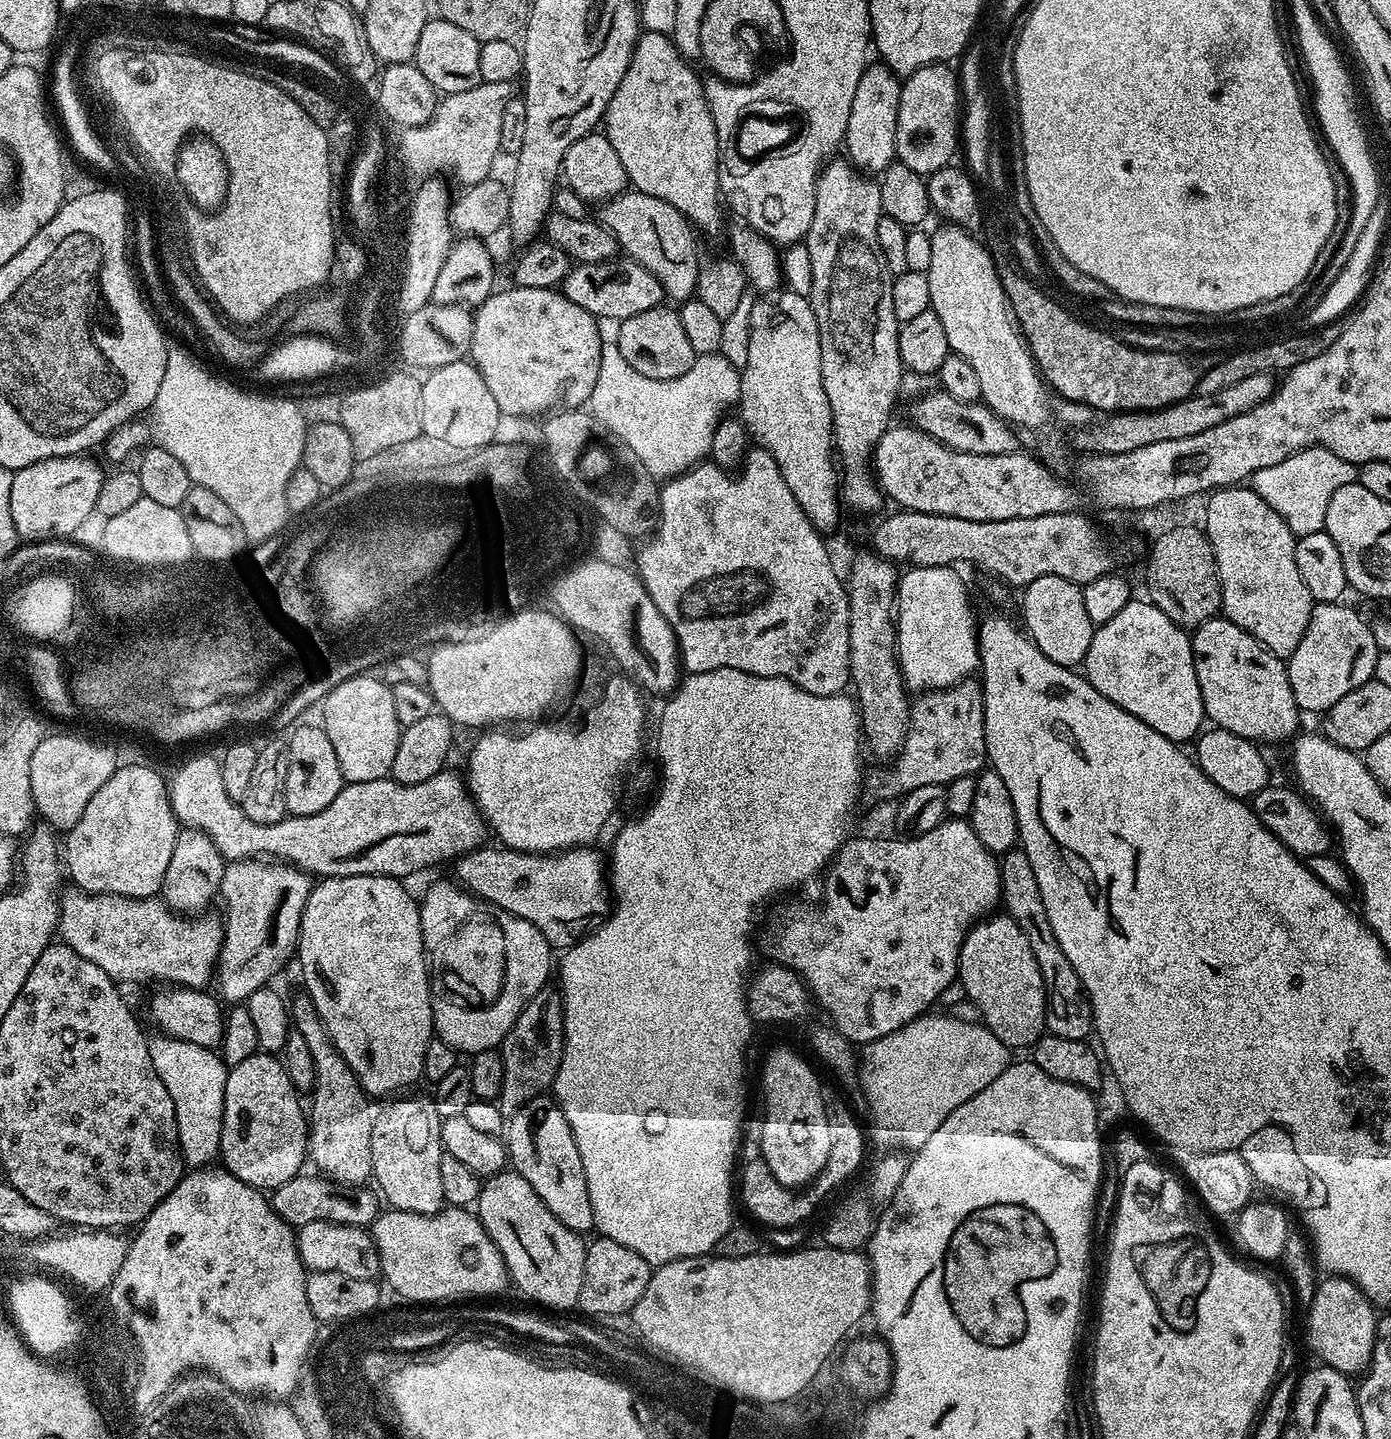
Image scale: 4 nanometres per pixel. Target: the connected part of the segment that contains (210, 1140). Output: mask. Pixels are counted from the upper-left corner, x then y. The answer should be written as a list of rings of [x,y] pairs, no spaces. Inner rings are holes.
[[[156,1034],[156,1037],[153,1035],[148,1041],[148,1049],[154,1062],[154,1070],[158,1078],[162,1078],[162,1086],[166,1086],[166,1090],[170,1090],[170,1098],[174,1098],[180,1157],[189,1169],[211,1165],[220,1155],[222,1110],[229,1065],[211,1048],[203,1048],[194,1042],[175,1040],[173,1036],[163,1034]]]

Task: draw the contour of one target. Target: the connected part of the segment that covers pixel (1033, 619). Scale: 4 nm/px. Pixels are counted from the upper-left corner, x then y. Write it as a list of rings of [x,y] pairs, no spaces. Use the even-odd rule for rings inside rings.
[[[1034,578],[1022,590],[1024,601],[1020,608],[1024,611],[1024,624],[1027,635],[1050,658],[1050,662],[1058,662],[1058,666],[1079,669],[1086,658],[1086,650],[1090,650],[1094,626],[1090,622],[1090,614],[1086,614],[1083,587],[1066,578]]]

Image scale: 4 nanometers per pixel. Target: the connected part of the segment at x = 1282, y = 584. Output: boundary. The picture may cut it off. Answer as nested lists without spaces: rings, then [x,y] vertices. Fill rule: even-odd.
[[[1251,486],[1217,488],[1207,500],[1202,527],[1212,543],[1220,575],[1223,619],[1246,630],[1275,656],[1287,658],[1302,642],[1314,607],[1294,562],[1298,537]]]

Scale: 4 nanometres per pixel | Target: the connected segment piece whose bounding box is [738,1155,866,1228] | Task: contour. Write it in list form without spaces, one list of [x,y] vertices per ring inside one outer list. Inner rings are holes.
[[[828,1155],[825,1164],[820,1164],[820,1170],[813,1177],[802,1180],[795,1192],[780,1182],[770,1171],[770,1166],[764,1160],[749,1160],[743,1167],[742,1176],[738,1178],[738,1196],[742,1198],[745,1208],[765,1227],[786,1228],[801,1225],[804,1219],[811,1216],[816,1206],[832,1188],[844,1183],[858,1168],[863,1165],[866,1156],[831,1156]]]

